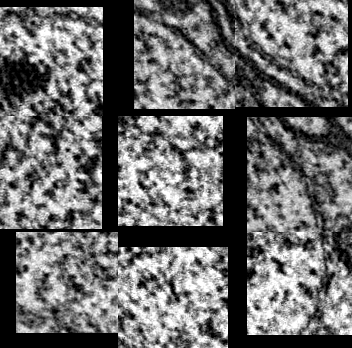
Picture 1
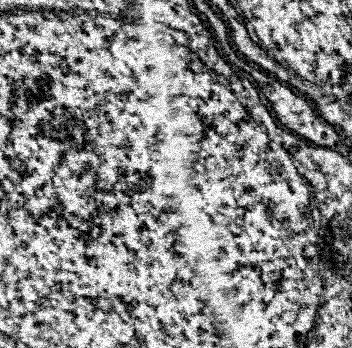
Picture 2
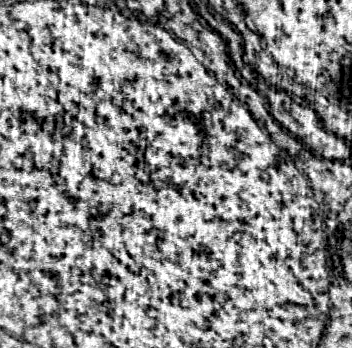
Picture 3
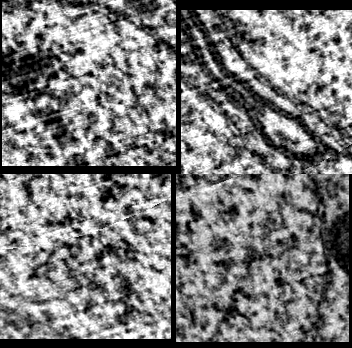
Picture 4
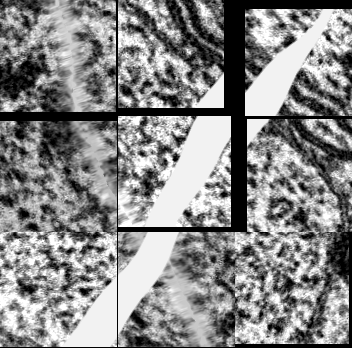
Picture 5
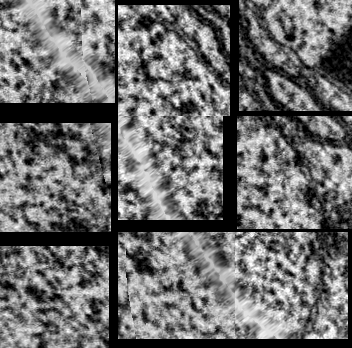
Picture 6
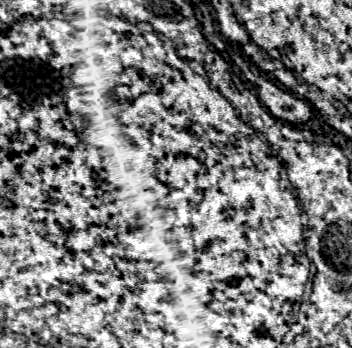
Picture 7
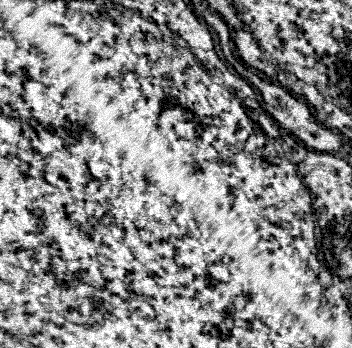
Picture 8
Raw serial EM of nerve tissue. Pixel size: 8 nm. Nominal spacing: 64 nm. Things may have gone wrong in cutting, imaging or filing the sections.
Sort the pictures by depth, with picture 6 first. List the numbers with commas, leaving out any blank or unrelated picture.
6, 3, 8, 2, 5, 4, 1, 7

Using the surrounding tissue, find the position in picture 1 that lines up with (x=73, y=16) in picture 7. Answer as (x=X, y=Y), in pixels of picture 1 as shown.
(x=54, y=18)

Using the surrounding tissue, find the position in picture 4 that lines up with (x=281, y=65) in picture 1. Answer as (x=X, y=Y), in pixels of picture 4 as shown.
(x=278, y=88)

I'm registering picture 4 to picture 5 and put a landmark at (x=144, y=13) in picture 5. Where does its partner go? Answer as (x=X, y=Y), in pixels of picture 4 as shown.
(x=164, y=34)

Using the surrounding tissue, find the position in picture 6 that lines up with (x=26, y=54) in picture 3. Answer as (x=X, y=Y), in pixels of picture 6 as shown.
(x=30, y=57)

